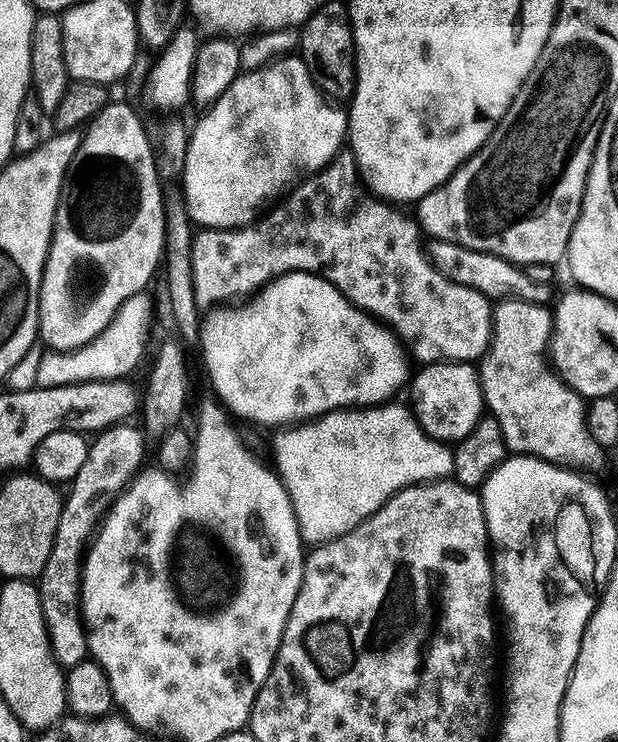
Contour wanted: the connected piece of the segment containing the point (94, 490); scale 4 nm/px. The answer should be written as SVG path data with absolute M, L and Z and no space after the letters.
M128 422L118 424L115 428L108 428L99 433L91 441L86 466L78 470L78 478L70 485L72 493L69 496L67 493L64 500L62 518L58 522L58 534L54 538L50 562L46 562L46 570L38 581L52 652L56 655L60 667L65 670L78 666L90 656L88 630L84 626L80 610L80 583L84 577L84 557L104 517L145 467L146 437L139 427L131 428L132 426Z

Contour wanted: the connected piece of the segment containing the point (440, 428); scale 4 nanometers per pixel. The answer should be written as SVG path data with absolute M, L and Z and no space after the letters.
M429 364L419 371L410 384L410 407L420 429L430 438L449 446L474 434L478 422L486 415L479 371L472 364Z

